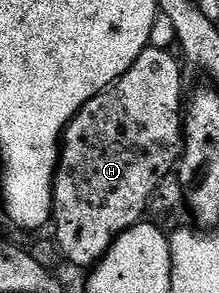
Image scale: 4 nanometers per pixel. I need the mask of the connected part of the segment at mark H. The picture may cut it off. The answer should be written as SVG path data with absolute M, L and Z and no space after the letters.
M152 47L145 49L139 59L126 73L116 81L111 88L104 89L95 99L88 101L79 112L69 120L69 125L61 138L59 146L59 160L57 162L57 175L53 178L53 219L51 229L57 232L57 245L61 248L61 253L73 265L78 265L84 271L92 270L94 265L99 264L105 257L105 252L115 243L115 239L123 231L127 231L133 225L142 224L146 216L149 200L159 187L159 183L164 177L170 176L178 168L183 152L183 97L181 101L181 92L185 85L181 82L182 62L173 58L174 54L167 49L154 49Z

